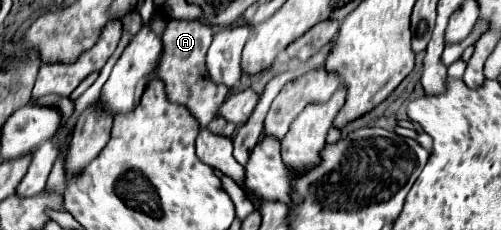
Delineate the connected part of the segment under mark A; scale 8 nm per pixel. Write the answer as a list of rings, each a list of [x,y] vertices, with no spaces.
[[[170,19],[168,21],[168,29],[162,35],[164,39],[164,59],[160,61],[160,69],[158,69],[158,77],[164,81],[166,85],[166,93],[168,99],[174,103],[180,103],[184,107],[190,109],[190,113],[200,121],[202,129],[216,117],[220,105],[226,99],[228,87],[226,85],[214,85],[208,77],[206,71],[206,51],[208,45],[212,43],[212,27],[204,25],[202,21],[176,21]]]

